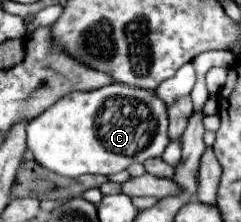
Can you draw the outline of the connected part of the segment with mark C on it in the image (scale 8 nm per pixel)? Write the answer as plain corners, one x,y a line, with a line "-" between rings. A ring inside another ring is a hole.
112,83
88,93
74,91
28,123
28,151
38,165
66,177
86,173
114,175
132,163
144,163
164,153
168,145
168,113
146,113
146,109
154,107
162,107
162,101
154,91
140,87

